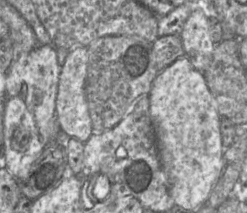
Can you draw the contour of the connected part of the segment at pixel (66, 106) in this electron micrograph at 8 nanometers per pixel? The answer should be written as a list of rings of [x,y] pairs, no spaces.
[[[88,48],[69,50],[59,75],[56,119],[59,128],[85,143],[93,134],[86,98]]]

